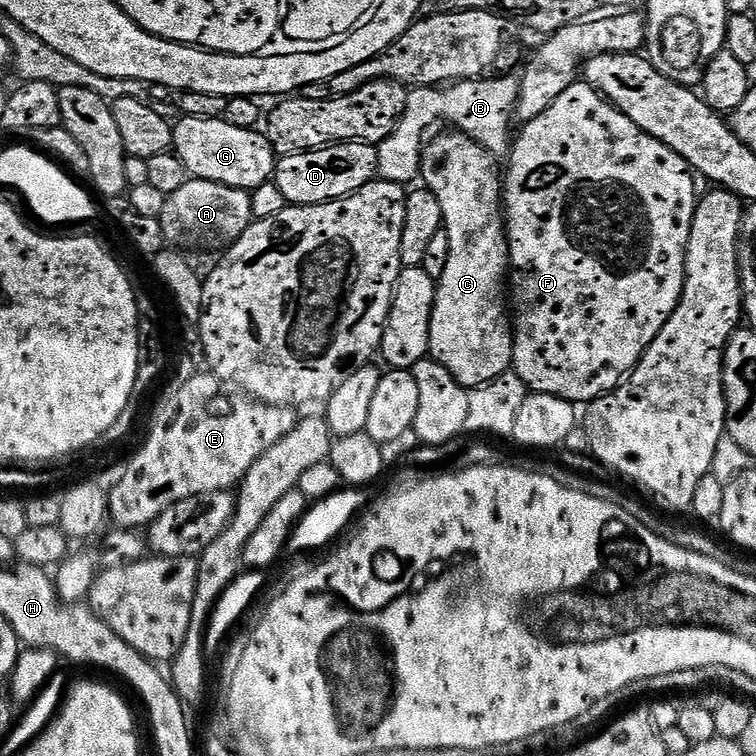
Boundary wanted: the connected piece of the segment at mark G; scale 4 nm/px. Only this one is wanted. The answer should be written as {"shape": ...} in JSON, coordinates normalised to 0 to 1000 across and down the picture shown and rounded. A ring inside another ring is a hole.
{"shape":[[[243,153],[238,160],[231,160],[228,171],[228,196],[233,208],[246,220],[250,234],[272,241],[288,241],[294,246],[306,249],[320,249],[332,251],[356,242],[361,237],[365,226],[365,213],[368,210],[360,198],[358,190],[348,179],[343,180],[343,173],[332,169],[316,169],[304,167],[294,156],[271,156],[267,153]]]}

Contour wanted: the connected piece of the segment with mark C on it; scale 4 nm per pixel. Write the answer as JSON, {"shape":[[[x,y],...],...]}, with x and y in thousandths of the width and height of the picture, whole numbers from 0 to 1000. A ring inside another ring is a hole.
{"shape":[[[593,172],[589,180],[577,180],[570,185],[571,181],[556,202],[558,238],[574,262],[579,262],[579,272],[585,272],[585,304],[595,315],[595,341],[590,341],[590,357],[585,357],[585,368],[577,378],[566,463],[570,475],[590,484],[606,507],[623,516],[647,508],[677,487],[680,439],[669,411],[669,366],[675,360],[675,345],[669,286],[664,279],[664,228],[656,224],[657,208],[602,172]]]}

